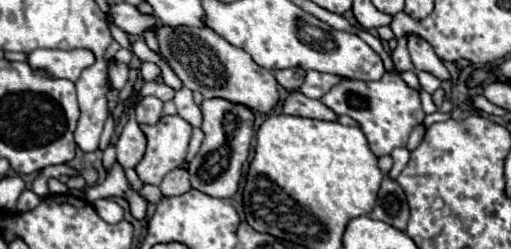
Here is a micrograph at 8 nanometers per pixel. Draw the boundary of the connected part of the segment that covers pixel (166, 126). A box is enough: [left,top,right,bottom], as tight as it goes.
[136,115,192,185]

